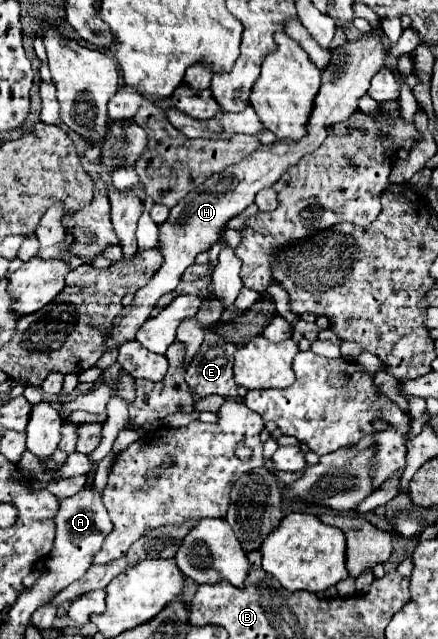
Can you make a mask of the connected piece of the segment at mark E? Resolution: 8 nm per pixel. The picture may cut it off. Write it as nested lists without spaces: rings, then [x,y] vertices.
[[[225,341],[217,345],[203,343],[187,369],[187,385],[201,397],[211,393],[221,397],[245,397],[247,389],[241,389],[233,379],[235,349],[233,343]]]

